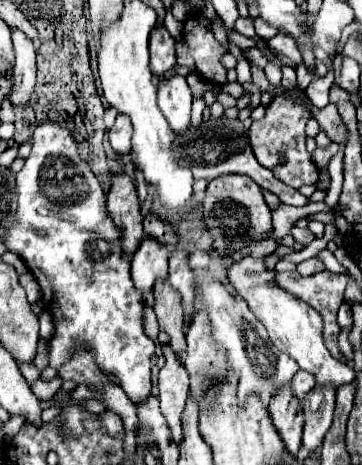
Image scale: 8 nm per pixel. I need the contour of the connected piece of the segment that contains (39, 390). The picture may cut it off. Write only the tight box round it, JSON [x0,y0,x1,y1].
[31,376,59,402]

